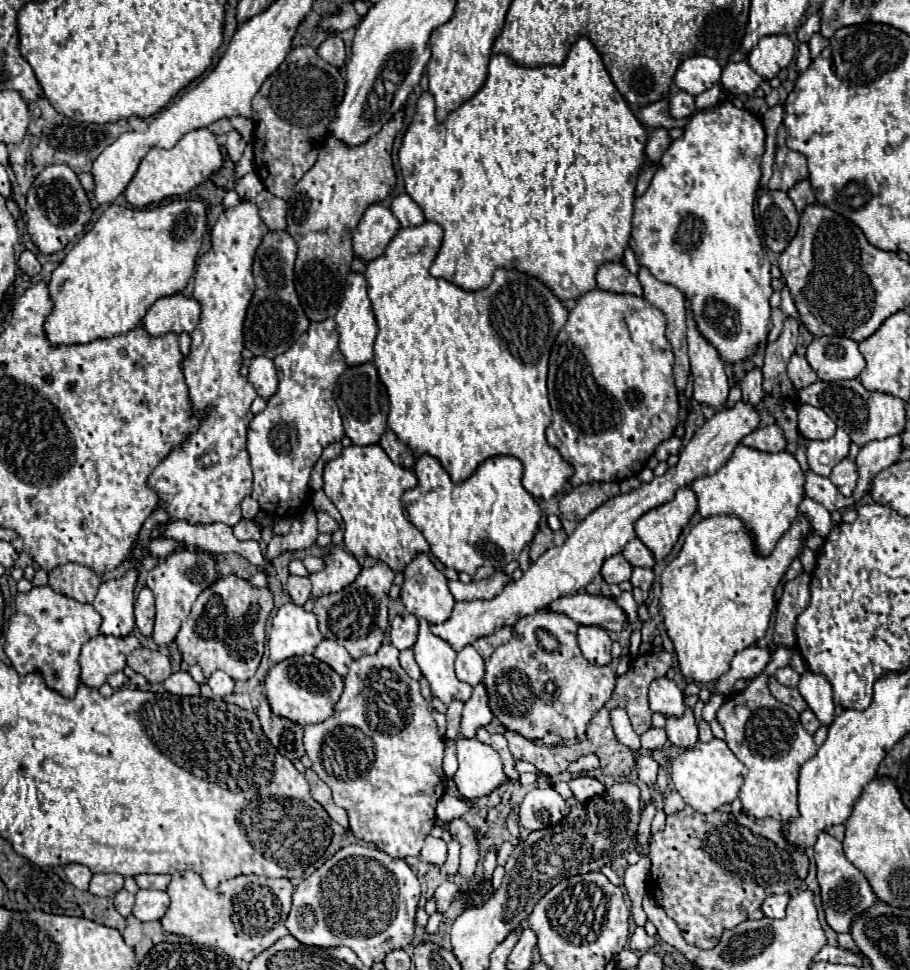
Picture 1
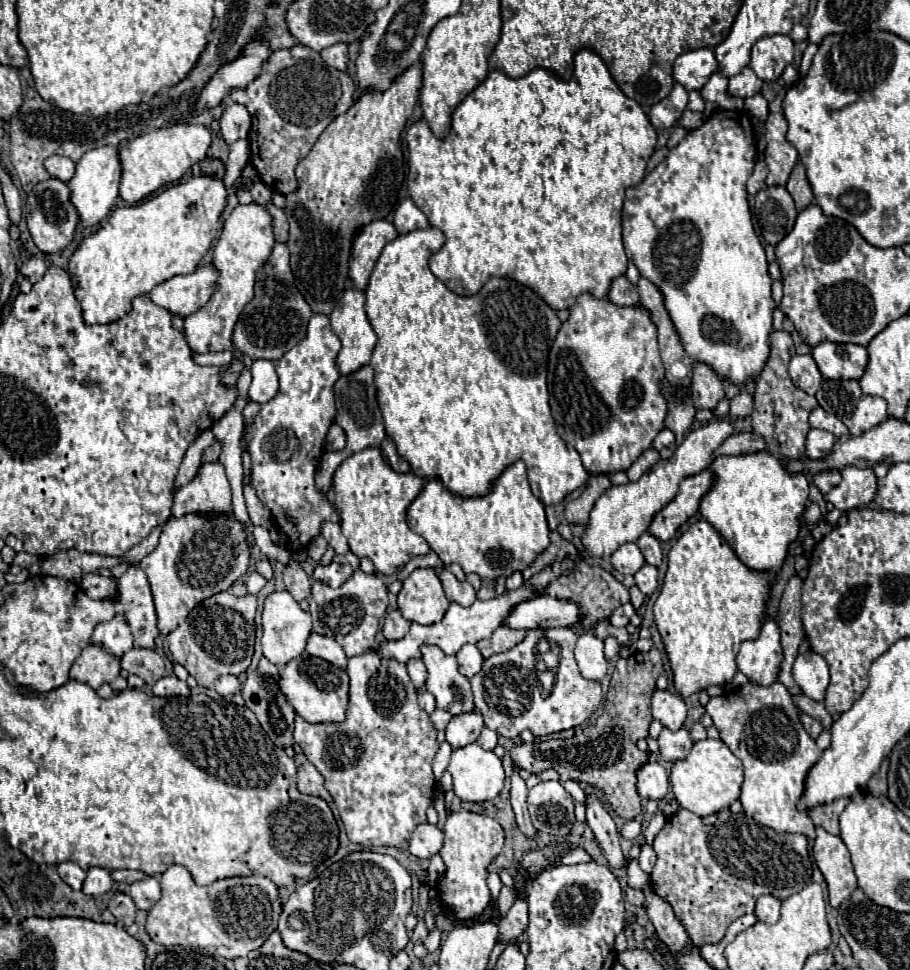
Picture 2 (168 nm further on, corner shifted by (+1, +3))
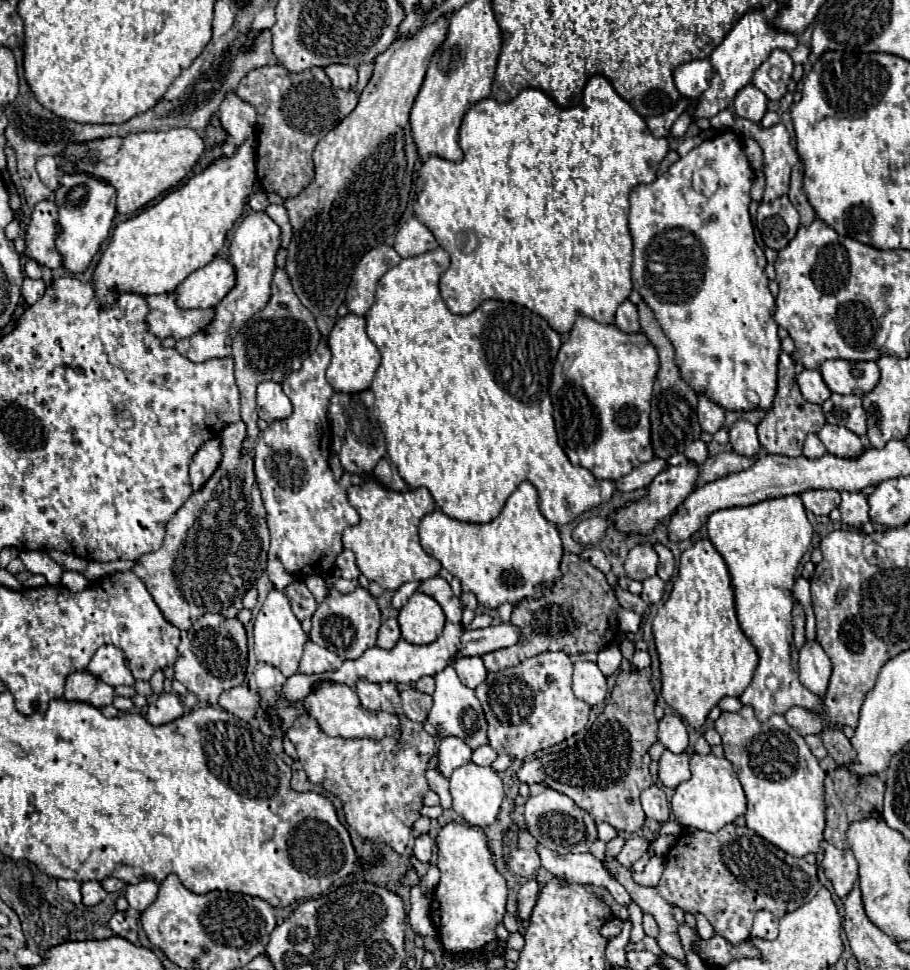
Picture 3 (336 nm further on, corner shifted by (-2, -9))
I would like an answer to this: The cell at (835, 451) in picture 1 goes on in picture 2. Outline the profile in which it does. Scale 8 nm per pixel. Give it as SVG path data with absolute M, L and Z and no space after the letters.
M809 430L807 434L807 458L811 460L821 460L831 452L831 448L839 442L837 436L831 436L831 432L823 430Z

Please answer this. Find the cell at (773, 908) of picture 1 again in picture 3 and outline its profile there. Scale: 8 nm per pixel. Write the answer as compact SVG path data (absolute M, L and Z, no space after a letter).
M760 910L754 918L752 936L762 940L774 940L778 936L778 918L768 910Z

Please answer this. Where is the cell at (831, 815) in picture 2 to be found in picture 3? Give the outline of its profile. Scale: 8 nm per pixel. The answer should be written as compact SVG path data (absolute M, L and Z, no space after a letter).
M836 768L826 776L826 828L824 840L834 844L836 848L848 848L846 828L854 820L876 818L882 814L882 800L884 800L884 782L876 782L876 776L862 776L856 778L844 768Z

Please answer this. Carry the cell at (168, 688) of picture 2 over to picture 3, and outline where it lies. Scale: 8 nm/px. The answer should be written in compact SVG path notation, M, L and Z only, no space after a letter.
M160 694L158 700L154 700L148 706L146 720L150 724L154 724L154 726L168 724L170 720L176 720L178 716L182 716L182 712L184 712L184 706L182 706L180 696L176 696L176 694Z

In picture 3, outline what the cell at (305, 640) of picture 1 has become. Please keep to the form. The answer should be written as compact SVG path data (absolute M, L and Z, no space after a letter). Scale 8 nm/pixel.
M272 590L266 596L260 612L256 614L252 636L254 636L254 654L256 654L258 662L276 666L284 676L292 676L298 672L298 662L302 658L302 648L304 648L304 642L308 640L308 636L304 634L298 618L292 614L290 602L282 592Z

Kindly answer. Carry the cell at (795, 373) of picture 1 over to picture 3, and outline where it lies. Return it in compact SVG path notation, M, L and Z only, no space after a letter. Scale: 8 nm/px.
M804 370L798 374L798 386L802 396L808 402L814 404L824 404L830 398L830 388L826 386L826 382L822 380L822 374L818 370Z

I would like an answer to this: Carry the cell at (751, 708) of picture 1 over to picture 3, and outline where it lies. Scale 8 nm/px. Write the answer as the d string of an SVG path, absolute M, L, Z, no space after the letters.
M744 706L740 712L734 712L734 714L722 712L714 728L722 736L724 754L732 762L748 798L746 826L790 856L802 858L806 854L822 854L820 842L822 842L822 830L826 826L826 820L824 820L826 772L818 766L818 760L812 756L804 738L786 724L786 718L782 714L774 714L766 722L758 722L750 706Z

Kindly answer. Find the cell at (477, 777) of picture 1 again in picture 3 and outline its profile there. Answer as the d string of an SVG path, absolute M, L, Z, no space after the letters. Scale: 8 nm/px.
M472 762L464 764L462 768L456 768L450 776L450 794L452 794L452 810L464 818L468 824L486 828L490 826L500 810L502 798L504 798L504 786L500 776L490 766L476 766Z

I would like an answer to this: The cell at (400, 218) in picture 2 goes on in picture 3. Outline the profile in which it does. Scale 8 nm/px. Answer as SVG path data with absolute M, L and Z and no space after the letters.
M418 218L406 220L400 226L400 230L396 232L394 250L400 254L400 258L420 256L422 252L430 252L434 248L438 248L436 238L432 236L432 232Z

